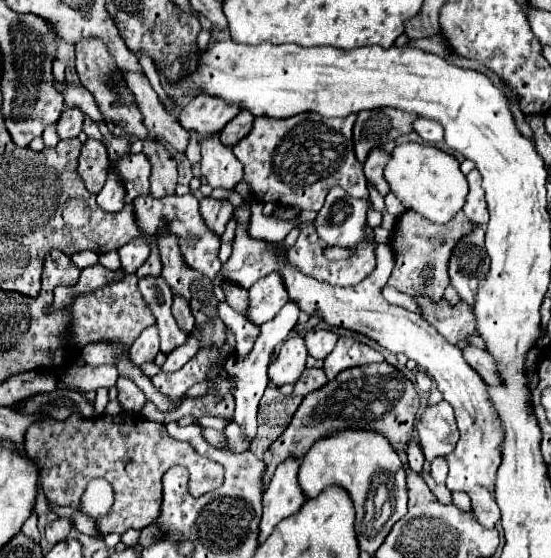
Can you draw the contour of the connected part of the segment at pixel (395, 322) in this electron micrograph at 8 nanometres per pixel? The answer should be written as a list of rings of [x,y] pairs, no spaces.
[[[377,245],[377,267],[363,283],[355,287],[337,287],[325,281],[313,279],[293,267],[287,259],[279,269],[279,277],[287,289],[289,301],[295,303],[309,317],[321,317],[329,327],[345,327],[349,331],[361,333],[377,341],[383,349],[391,353],[405,353],[409,359],[415,359],[417,367],[425,371],[443,393],[443,399],[455,409],[457,427],[461,439],[453,453],[447,455],[449,475],[447,487],[453,491],[465,491],[471,497],[473,517],[487,529],[493,529],[499,521],[497,503],[493,499],[495,473],[501,463],[501,423],[497,423],[497,413],[489,407],[485,395],[485,381],[461,359],[461,349],[447,343],[435,327],[431,327],[421,315],[415,315],[403,307],[387,303],[381,295],[381,279],[389,279],[395,257],[387,245]]]

